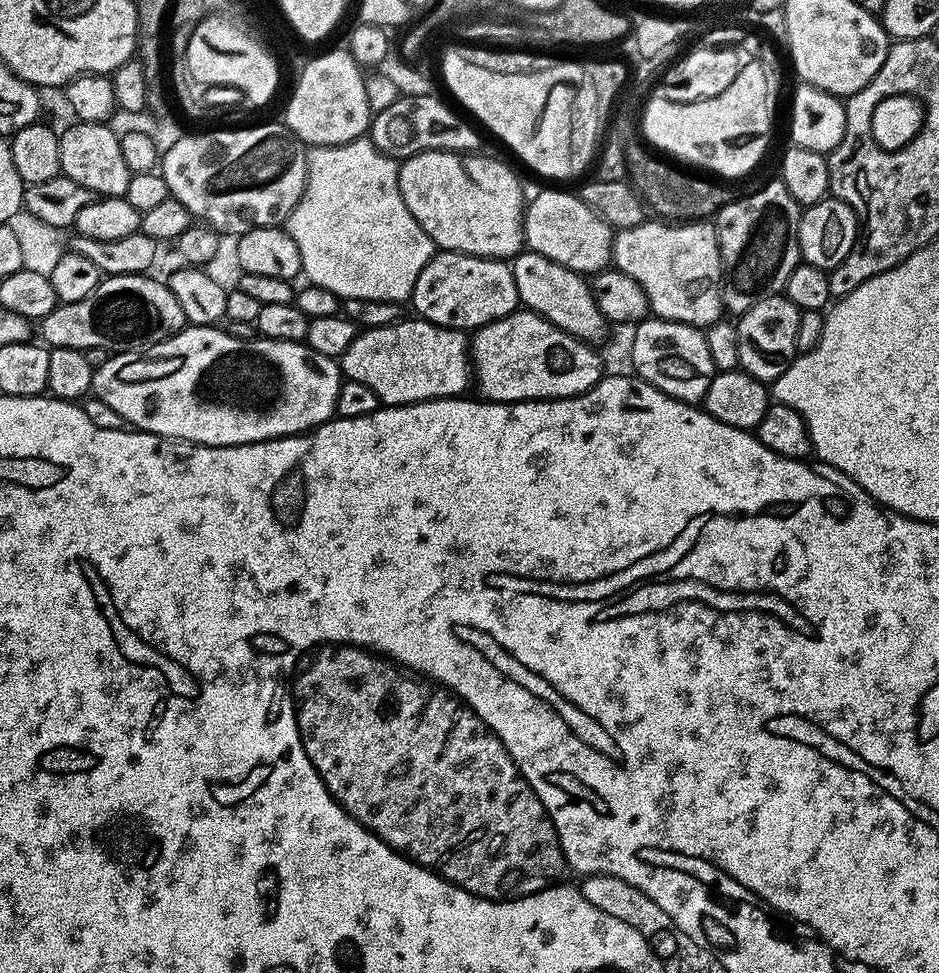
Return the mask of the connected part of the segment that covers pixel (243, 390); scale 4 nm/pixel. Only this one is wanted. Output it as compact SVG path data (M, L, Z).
M186 326L178 334L174 334L169 340L155 344L135 352L117 352L109 355L106 366L94 369L90 362L86 362L86 354L78 348L53 348L50 351L50 378L48 379L48 392L57 400L71 400L80 402L89 395L93 388L95 399L106 402L106 406L118 414L122 414L125 425L141 432L152 432L155 436L169 436L171 440L187 440L189 444L209 444L215 448L225 448L235 444L257 444L263 440L276 440L279 436L295 436L307 433L319 424L333 419L336 416L336 403L338 402L338 390L342 373L340 365L335 359L316 353L309 348L307 343L282 342L281 340L265 340L257 338L243 341L241 338L231 337L220 326Z

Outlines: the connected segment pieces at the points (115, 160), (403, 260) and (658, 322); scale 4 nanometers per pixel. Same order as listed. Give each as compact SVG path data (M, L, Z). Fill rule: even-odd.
M72 122L65 132L59 133L60 138L60 171L65 176L74 178L86 190L90 190L97 197L123 196L130 186L133 172L126 166L122 158L120 136L108 129L107 123L86 124Z
M368 138L351 140L345 144L322 144L308 148L308 181L298 206L288 215L286 231L292 235L298 246L298 254L302 258L302 272L305 277L308 275L306 280L309 285L324 287L326 290L332 291L337 298L343 298L344 300L370 298L371 300L404 302L411 297L414 282L418 282L418 274L422 274L424 267L432 261L434 245L426 234L426 230L422 230L422 226L414 218L414 214L410 214L410 210L399 192L399 170L400 164L392 157L379 152L372 145L371 139Z
M659 318L641 320L636 328L633 354L635 375L685 404L703 401L706 390L710 390L710 382L717 374L705 333L692 324Z

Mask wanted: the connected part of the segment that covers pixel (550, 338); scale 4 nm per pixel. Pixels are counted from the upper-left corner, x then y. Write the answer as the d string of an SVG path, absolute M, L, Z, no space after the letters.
M527 310L511 312L475 329L470 336L474 388L493 404L517 404L523 400L565 400L589 392L605 375L601 353L589 341L580 340L554 326L544 316Z

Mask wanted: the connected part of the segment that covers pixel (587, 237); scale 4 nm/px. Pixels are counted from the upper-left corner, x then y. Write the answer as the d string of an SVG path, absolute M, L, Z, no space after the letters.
M540 192L527 201L524 209L524 244L531 251L542 254L562 266L581 274L603 272L612 260L613 229L602 218L598 218L580 201L579 195L568 192Z

